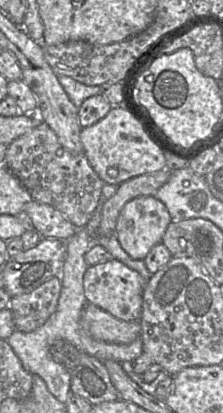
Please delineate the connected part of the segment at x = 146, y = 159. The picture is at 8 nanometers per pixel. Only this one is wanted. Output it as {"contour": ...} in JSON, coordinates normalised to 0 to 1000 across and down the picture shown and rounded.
{"contour":[[[556,252],[507,257],[435,298],[368,310],[359,334],[372,373],[471,443],[538,448],[587,431],[744,407],[740,370]]]}

